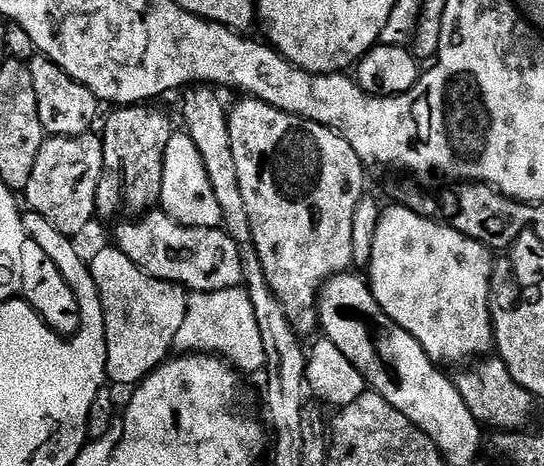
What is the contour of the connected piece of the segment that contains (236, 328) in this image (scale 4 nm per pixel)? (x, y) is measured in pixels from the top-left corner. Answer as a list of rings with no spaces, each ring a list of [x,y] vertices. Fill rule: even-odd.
[[[244,286],[222,291],[194,291],[189,295],[187,317],[183,326],[175,333],[173,351],[208,355],[216,353],[228,361],[238,372],[246,376],[264,372],[265,350],[263,337],[259,333],[259,321],[255,321],[255,309]],[[246,371],[246,372],[245,372]]]

